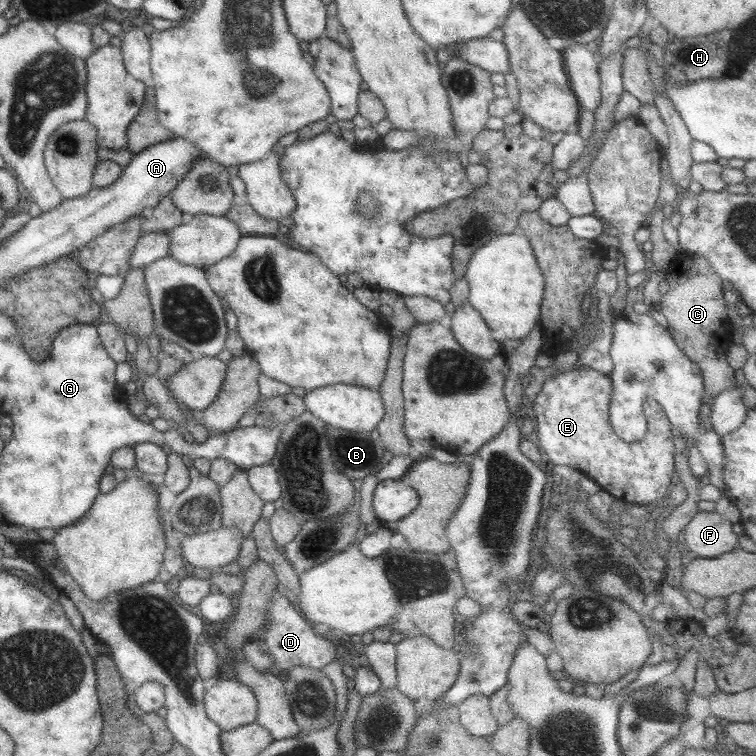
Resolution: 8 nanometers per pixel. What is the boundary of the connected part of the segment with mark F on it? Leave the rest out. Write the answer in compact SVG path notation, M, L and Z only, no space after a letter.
M698 512L684 528L682 546L701 558L717 558L739 547L733 523L714 512Z

